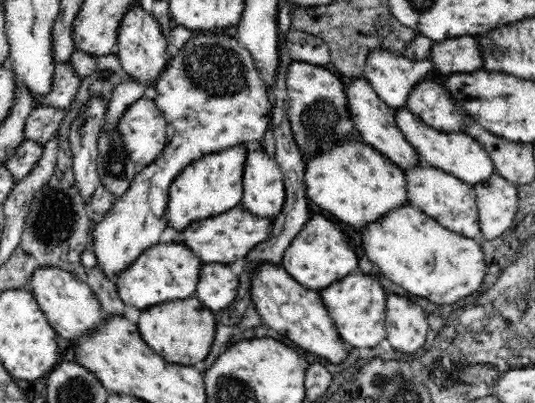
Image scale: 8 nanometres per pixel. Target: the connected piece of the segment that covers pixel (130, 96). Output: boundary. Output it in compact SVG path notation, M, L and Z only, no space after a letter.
M132 78L122 82L114 92L112 92L109 108L104 118L104 128L101 129L109 131L110 129L116 128L124 112L131 106L130 104L144 96L144 90L146 90L146 85L142 85L142 83Z

